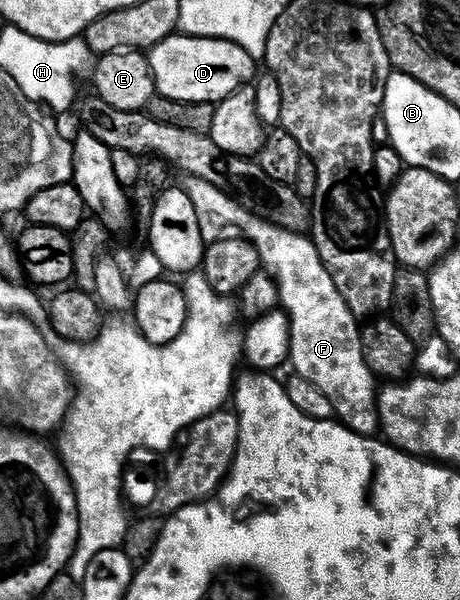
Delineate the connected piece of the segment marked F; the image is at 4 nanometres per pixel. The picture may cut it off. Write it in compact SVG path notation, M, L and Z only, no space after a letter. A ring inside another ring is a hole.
M297 265L297 285L285 289L280 308L288 314L292 325L289 356L291 365L297 368L296 376L315 383L323 395L333 400L333 411L340 424L357 433L376 434L381 427L377 413L379 389L373 386L375 374L365 358L362 326L357 325L359 317L349 309L328 267L313 269L313 265L305 265L305 273L301 273L301 265Z

